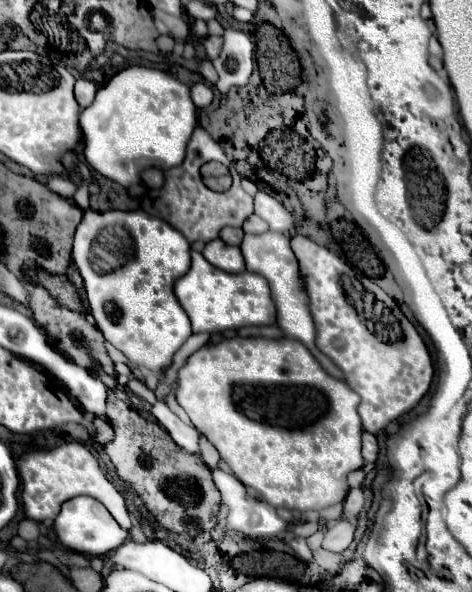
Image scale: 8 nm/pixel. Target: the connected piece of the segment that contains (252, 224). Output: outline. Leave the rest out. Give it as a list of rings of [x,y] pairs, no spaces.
[[[251,214],[251,216],[245,220],[243,230],[245,230],[247,234],[263,234],[263,232],[267,232],[269,228],[267,228],[267,222],[265,222],[263,218],[259,218],[257,214]]]

